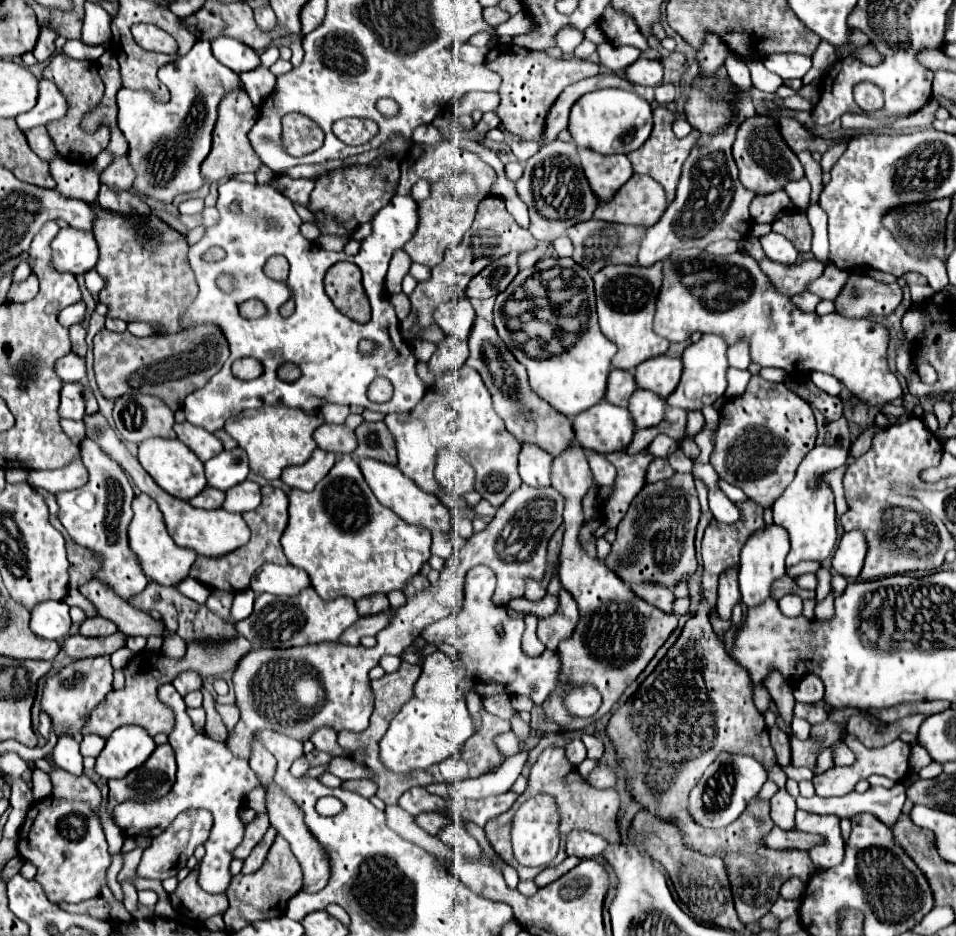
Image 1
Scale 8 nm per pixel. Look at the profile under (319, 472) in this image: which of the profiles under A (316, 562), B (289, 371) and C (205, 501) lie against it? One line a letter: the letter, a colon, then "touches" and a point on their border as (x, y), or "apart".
A: touches (319, 482)
B: apart
C: apart

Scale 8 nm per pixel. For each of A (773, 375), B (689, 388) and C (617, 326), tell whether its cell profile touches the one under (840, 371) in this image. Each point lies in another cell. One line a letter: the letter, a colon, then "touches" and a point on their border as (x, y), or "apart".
A: touches (774, 367)
B: touches (719, 334)
C: touches (655, 307)

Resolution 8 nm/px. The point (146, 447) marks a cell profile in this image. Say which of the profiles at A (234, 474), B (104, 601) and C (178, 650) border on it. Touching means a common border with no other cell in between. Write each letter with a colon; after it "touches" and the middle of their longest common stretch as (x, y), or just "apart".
A: touches (204, 474)
B: apart
C: apart

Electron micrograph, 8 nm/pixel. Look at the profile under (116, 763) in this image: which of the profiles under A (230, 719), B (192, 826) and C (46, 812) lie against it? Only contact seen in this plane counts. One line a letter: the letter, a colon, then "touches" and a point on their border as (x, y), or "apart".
A: apart
B: apart
C: apart

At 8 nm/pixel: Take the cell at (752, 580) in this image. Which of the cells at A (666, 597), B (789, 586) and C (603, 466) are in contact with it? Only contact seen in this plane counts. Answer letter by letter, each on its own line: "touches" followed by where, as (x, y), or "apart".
A: apart
B: touches (774, 581)
C: apart

